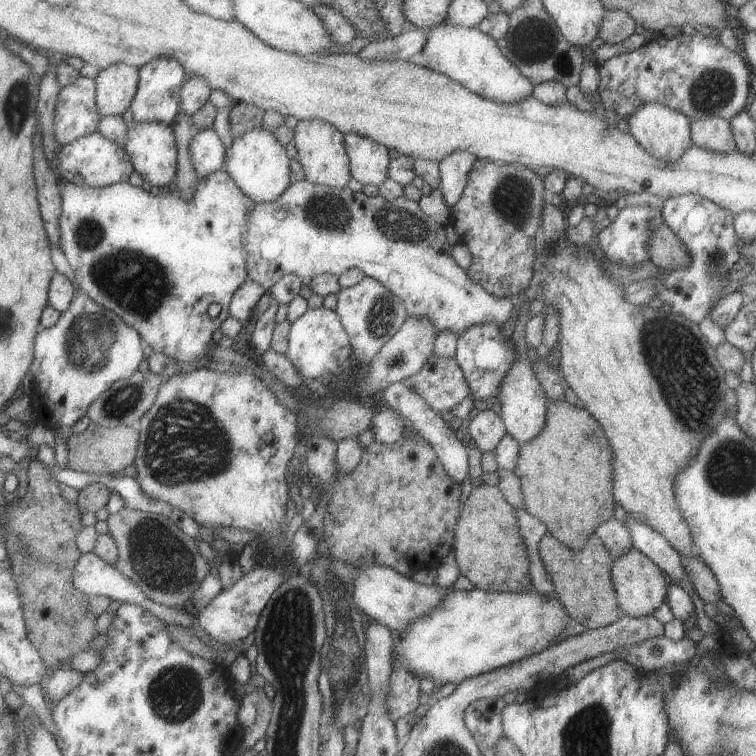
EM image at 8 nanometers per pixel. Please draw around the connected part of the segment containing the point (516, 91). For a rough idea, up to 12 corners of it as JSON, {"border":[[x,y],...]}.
{"border":[[441,22],[420,53],[499,104],[532,94],[529,79],[477,27]]}

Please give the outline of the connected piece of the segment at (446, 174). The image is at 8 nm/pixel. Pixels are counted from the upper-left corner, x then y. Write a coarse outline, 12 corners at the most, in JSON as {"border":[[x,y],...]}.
{"border":[[455,150],[438,162],[440,191],[450,209],[461,198],[475,157]]}

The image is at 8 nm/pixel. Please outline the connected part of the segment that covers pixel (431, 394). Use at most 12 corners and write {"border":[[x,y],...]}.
{"border":[[434,353],[404,378],[436,413],[449,412],[468,384],[455,358]]}

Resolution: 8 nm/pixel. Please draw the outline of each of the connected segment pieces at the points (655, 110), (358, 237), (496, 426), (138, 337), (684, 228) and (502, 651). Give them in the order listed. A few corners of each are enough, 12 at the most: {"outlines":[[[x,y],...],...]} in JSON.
{"outlines":[[[663,104],[625,118],[647,152],[675,162],[692,145],[691,121]],[[292,183],[251,211],[268,291],[361,268],[438,332],[511,318],[449,258],[441,224],[387,200]],[[489,409],[468,417],[466,434],[481,452],[494,452],[506,430]],[[77,292],[35,340],[34,414],[88,416],[145,359],[142,334]],[[693,194],[664,199],[662,222],[691,262],[645,280],[699,324],[741,243],[733,215]],[[448,593],[396,635],[393,660],[437,686],[541,652],[556,598]]]}

